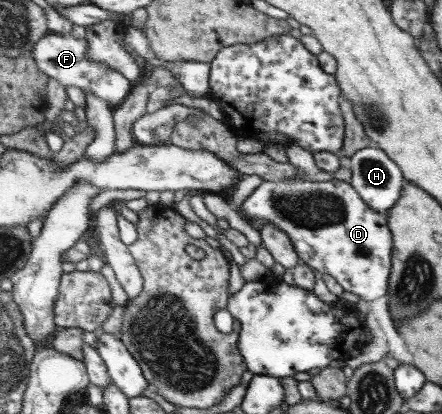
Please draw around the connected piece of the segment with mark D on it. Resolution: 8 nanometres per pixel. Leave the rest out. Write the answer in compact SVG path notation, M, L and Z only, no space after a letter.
M262 180L262 183L242 202L240 211L246 219L264 219L274 223L290 237L301 259L312 269L330 275L343 291L355 293L364 301L372 301L386 294L386 279L391 266L391 234L386 215L370 209L357 190L341 180L306 181Z

